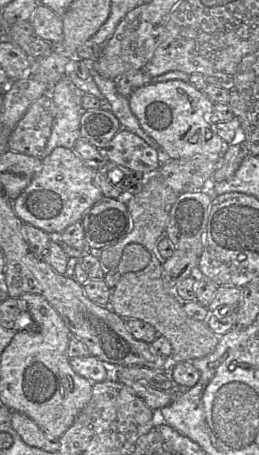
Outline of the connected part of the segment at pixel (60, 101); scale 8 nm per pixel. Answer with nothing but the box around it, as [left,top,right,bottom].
[40,75,83,159]

